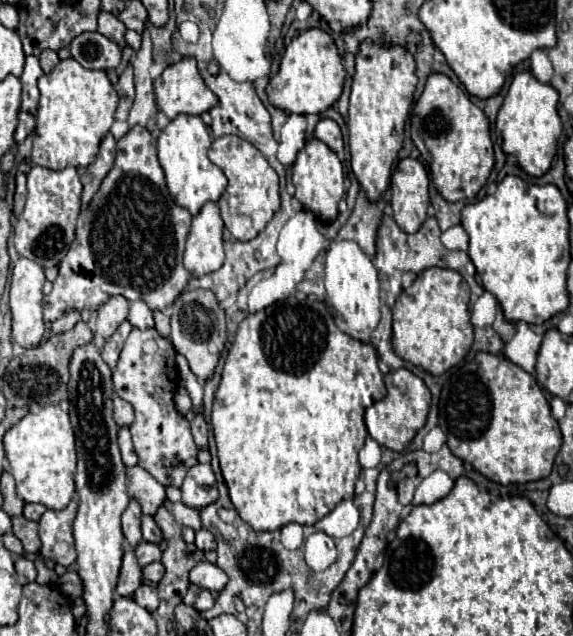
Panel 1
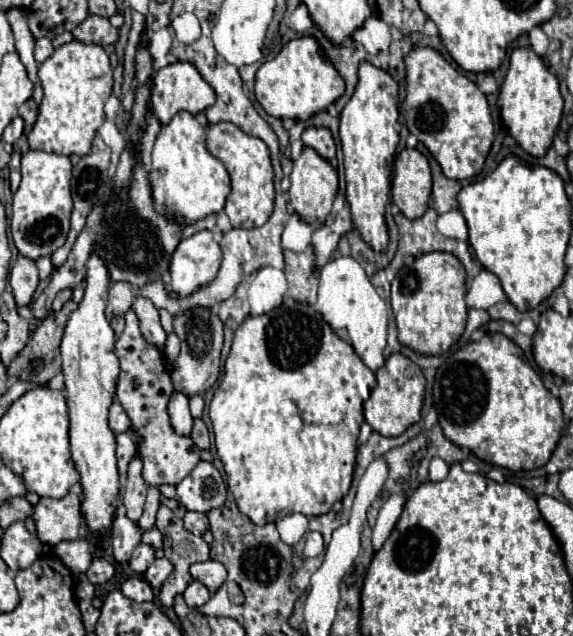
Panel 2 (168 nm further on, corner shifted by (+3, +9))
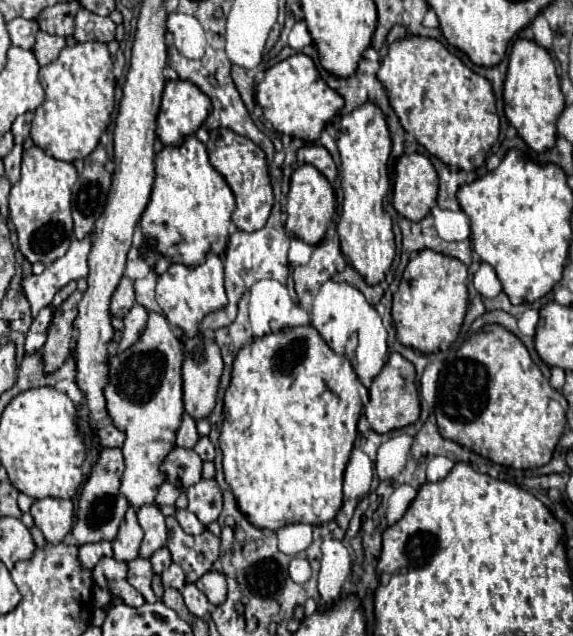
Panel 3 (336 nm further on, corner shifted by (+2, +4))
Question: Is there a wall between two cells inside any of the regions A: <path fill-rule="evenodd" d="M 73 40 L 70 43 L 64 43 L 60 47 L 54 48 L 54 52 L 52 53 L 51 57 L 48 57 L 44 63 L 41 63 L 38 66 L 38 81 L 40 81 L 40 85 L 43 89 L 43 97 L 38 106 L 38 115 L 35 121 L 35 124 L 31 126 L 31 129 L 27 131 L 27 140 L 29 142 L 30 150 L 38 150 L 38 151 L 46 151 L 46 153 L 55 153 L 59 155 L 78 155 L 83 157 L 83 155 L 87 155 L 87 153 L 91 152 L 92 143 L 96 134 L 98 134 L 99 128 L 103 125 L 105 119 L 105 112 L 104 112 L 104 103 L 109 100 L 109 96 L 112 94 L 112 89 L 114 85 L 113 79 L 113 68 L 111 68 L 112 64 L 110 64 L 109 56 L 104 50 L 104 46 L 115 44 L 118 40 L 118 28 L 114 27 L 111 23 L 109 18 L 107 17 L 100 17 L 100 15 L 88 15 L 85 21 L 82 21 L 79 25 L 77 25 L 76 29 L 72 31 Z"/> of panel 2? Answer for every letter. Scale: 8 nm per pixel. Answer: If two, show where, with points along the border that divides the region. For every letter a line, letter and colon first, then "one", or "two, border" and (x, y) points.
A: two, border (74, 38), (87, 43), (95, 42), (103, 46)

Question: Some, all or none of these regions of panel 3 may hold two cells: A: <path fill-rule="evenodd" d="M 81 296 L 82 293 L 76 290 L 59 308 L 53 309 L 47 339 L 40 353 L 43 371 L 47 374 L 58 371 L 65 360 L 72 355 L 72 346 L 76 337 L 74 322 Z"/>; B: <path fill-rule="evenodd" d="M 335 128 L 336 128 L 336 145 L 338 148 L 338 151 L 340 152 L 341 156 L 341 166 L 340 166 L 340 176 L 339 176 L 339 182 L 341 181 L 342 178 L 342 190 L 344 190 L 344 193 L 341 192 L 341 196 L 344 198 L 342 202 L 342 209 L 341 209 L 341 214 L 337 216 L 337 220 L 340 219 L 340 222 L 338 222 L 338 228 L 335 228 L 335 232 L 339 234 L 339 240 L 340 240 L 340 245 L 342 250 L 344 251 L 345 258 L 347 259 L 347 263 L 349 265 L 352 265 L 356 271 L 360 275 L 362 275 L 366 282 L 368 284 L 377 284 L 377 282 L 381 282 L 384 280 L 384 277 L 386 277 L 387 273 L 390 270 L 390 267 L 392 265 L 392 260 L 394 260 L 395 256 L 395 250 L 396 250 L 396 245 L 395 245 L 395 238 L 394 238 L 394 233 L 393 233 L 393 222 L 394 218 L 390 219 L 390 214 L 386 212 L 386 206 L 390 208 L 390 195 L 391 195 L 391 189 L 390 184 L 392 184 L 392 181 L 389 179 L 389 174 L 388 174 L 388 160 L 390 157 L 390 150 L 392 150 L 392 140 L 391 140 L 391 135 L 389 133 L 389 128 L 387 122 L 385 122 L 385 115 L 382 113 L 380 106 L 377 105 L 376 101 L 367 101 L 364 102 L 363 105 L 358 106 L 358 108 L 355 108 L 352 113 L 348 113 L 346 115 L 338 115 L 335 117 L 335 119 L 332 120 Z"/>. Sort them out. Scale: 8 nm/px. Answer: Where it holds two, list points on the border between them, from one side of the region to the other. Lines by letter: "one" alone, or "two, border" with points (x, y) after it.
A: one
B: one

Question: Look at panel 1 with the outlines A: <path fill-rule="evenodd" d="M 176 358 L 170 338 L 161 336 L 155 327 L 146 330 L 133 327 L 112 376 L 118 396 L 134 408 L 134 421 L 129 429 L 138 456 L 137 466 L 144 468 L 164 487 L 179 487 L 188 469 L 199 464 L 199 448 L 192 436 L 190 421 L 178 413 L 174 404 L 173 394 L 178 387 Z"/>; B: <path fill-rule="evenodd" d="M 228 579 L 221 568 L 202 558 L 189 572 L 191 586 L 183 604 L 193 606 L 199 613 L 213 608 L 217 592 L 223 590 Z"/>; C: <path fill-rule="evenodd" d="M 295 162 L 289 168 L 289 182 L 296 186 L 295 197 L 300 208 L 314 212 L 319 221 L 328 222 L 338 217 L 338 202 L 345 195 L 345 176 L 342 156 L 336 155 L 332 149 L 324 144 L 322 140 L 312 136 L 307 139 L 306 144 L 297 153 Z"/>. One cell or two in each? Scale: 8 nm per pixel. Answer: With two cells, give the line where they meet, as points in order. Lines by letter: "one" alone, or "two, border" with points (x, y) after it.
A: one
B: two, border (191, 584), (205, 587), (215, 594)
C: one

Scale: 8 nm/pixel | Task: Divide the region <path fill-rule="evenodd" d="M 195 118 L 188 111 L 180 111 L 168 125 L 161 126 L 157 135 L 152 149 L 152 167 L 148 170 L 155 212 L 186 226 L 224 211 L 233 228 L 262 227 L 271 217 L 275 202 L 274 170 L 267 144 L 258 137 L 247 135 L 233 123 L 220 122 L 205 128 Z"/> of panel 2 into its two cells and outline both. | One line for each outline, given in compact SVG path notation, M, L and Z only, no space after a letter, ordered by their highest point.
M180 111L161 132L152 149L152 167L148 170L152 205L155 212L186 226L224 211L231 194L229 173L223 162L205 148L206 128L188 111Z
M229 122L209 124L206 127L205 148L223 162L230 177L231 194L227 197L224 212L233 228L262 227L274 211L274 170L267 144L258 137L244 133Z

